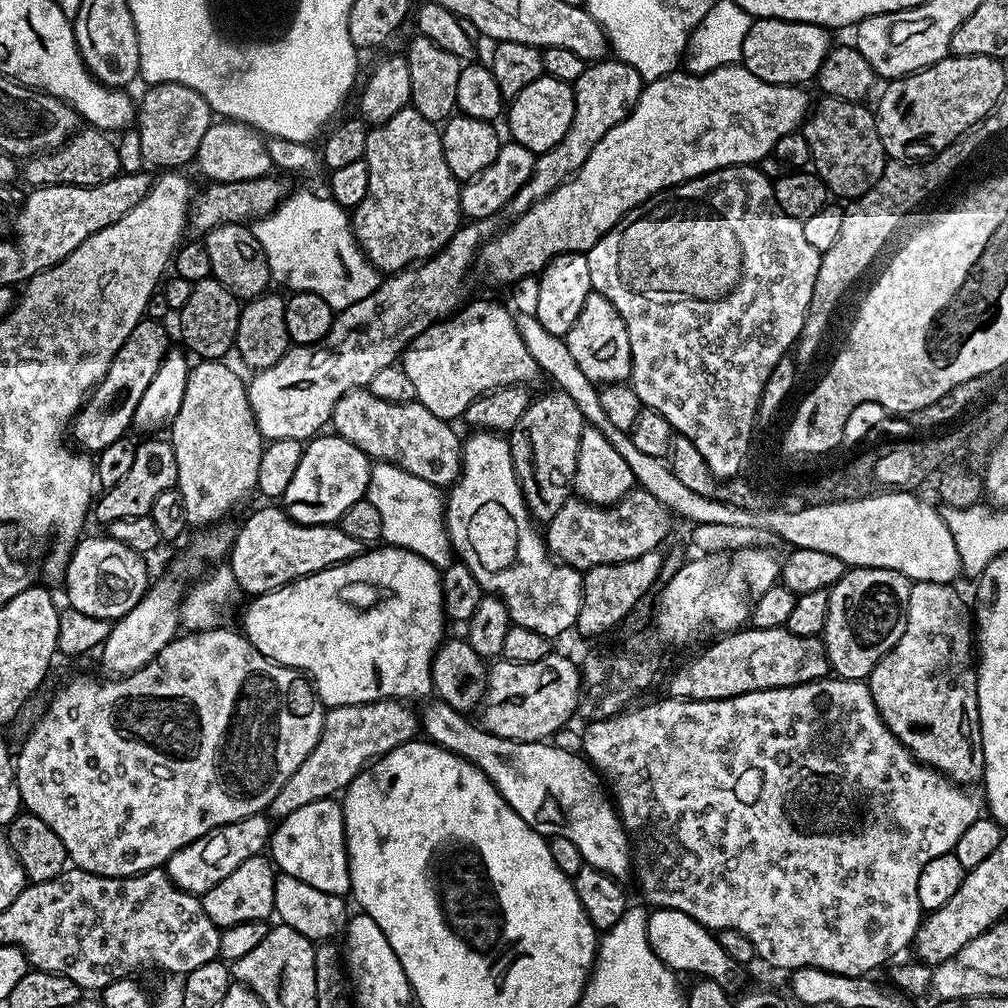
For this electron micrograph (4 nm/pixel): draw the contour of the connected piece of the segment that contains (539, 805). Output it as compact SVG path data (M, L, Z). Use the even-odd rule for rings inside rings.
M452 718L456 720L423 721L422 732L433 744L442 746L454 754L458 754L466 762L470 762L502 794L502 798L517 812L526 823L537 832L547 833L547 828L556 828L559 835L570 838L574 846L582 854L585 865L602 870L608 876L623 881L624 871L630 868L630 841L624 823L620 821L620 813L616 811L615 803L610 799L605 785L595 768L588 763L583 755L560 750L552 742L518 742L510 738L498 738L493 732L485 732L479 723L472 724L468 718Z

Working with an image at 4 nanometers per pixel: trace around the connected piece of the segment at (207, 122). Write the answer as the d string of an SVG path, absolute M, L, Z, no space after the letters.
M154 84L147 91L148 93L141 100L138 100L138 111L134 121L134 130L138 134L138 142L142 142L142 158L144 159L145 165L149 169L156 168L155 170L180 170L185 167L183 164L191 165L195 161L196 155L198 154L198 146L201 144L206 130L214 123L212 107L208 105L206 98L202 98L200 92L195 92L190 86L182 86L181 84Z

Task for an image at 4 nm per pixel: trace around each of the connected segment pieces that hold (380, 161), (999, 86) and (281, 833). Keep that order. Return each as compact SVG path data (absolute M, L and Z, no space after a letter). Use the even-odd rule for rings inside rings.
M410 106L398 110L390 122L382 122L368 129L363 159L366 166L370 166L370 186L366 190L366 198L351 209L350 219L354 239L377 273L403 272L417 262L427 260L435 252L443 250L446 242L450 242L452 235L462 227L461 185L450 166L446 166L440 133L437 125L422 118L422 114Z
M949 54L921 72L893 79L889 83L892 85L881 94L880 101L874 104L878 138L884 147L885 157L901 162L923 162L960 139L975 124L983 122L992 113L1001 96L1005 95L1004 66L1001 61L989 56Z
M339 799L310 802L286 814L273 827L270 841L270 859L283 875L293 876L318 890L326 890L326 894L347 897L351 893L350 870L348 869L348 847L346 846L346 830L344 829L344 809Z

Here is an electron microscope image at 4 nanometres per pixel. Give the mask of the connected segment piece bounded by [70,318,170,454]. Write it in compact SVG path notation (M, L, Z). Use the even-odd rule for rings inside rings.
M147 318L136 324L110 362L100 383L92 389L88 399L76 413L76 419L70 424L70 436L81 444L77 445L85 453L98 454L106 446L110 446L110 442L125 439L127 432L124 431L132 428L134 410L138 410L142 394L146 394L154 374L158 374L158 366L162 366L164 355L170 351L168 332L164 327L161 321Z

